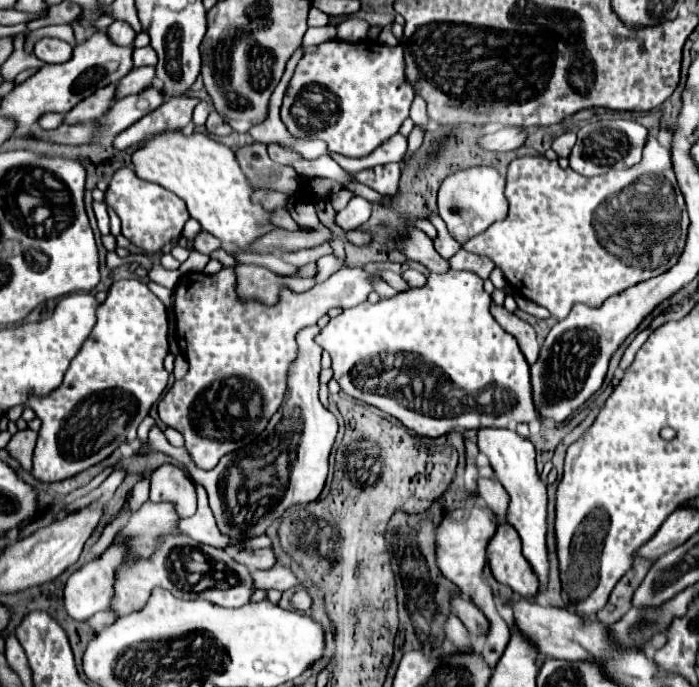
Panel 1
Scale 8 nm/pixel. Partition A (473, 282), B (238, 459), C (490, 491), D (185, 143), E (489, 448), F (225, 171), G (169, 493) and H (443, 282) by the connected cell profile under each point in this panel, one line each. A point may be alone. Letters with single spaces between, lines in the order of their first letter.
A H
B
C
D F
E
G

